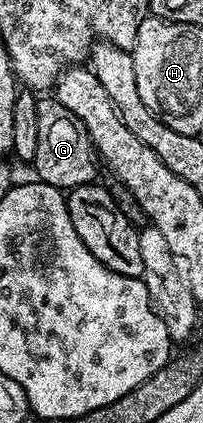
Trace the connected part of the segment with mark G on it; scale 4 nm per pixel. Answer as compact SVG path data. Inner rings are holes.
M55 97L38 98L39 111L39 149L31 161L31 167L37 170L36 178L42 183L72 189L84 183L94 182L98 178L95 160L95 148L89 142L89 134L81 119L71 113Z

